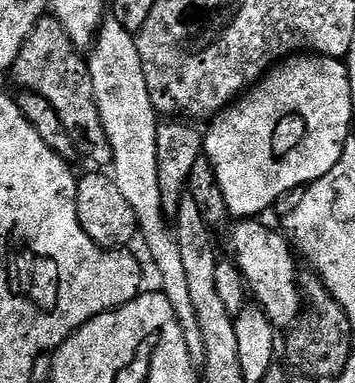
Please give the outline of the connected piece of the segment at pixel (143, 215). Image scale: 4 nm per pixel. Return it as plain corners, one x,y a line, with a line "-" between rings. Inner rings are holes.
113,16
104,18
94,45
89,47
88,65
94,102
98,105
106,138
110,141
114,183
116,188
120,188
120,196
128,200
132,212
136,212
141,237
146,237
146,250
162,281
161,293
165,294
168,304
172,304
172,312
176,312
176,320
184,332
188,356
194,361
195,367
205,367
204,335
196,320
196,308
192,308
192,295
188,293
188,276
184,273
180,244
175,231
166,227
168,219
162,211
160,179
156,176
156,132
160,125
160,115
154,109
152,96
148,96
148,80
144,80
144,68
135,35
128,33

